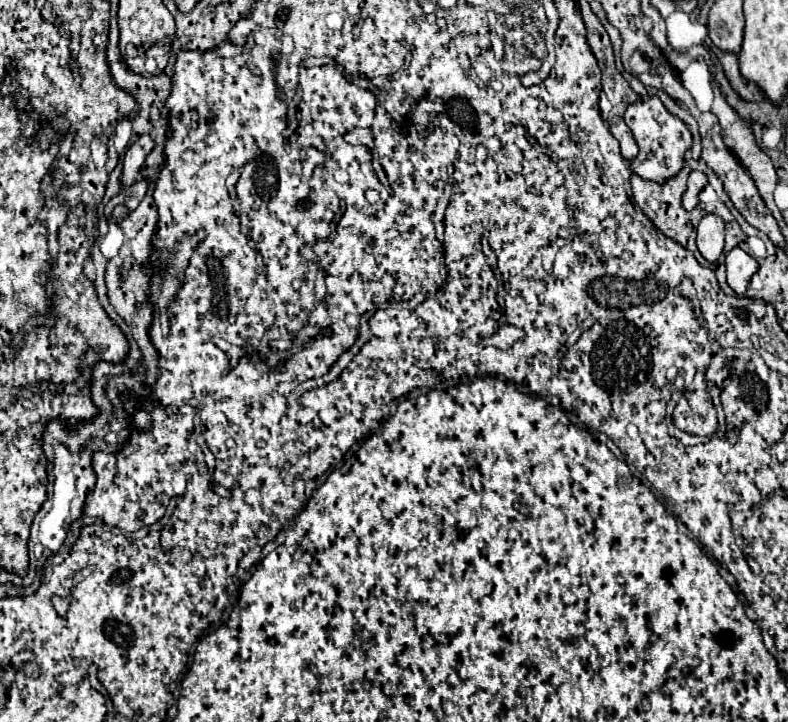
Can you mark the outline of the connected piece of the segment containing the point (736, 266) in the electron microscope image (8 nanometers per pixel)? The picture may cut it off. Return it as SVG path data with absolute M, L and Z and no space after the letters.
M735 247L725 255L725 265L727 265L727 283L729 283L729 287L735 293L743 295L747 291L751 275L759 269L757 261L749 253L745 253L743 249Z

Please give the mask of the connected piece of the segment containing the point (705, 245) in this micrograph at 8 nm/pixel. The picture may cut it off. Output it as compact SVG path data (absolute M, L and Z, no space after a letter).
M715 214L705 215L697 228L696 245L709 263L715 263L722 255L724 238L725 224L722 218Z

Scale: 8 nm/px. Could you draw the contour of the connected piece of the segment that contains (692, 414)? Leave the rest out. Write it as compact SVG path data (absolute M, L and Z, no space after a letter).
M686 390L672 419L679 430L692 435L712 435L718 429L717 411L707 390Z

